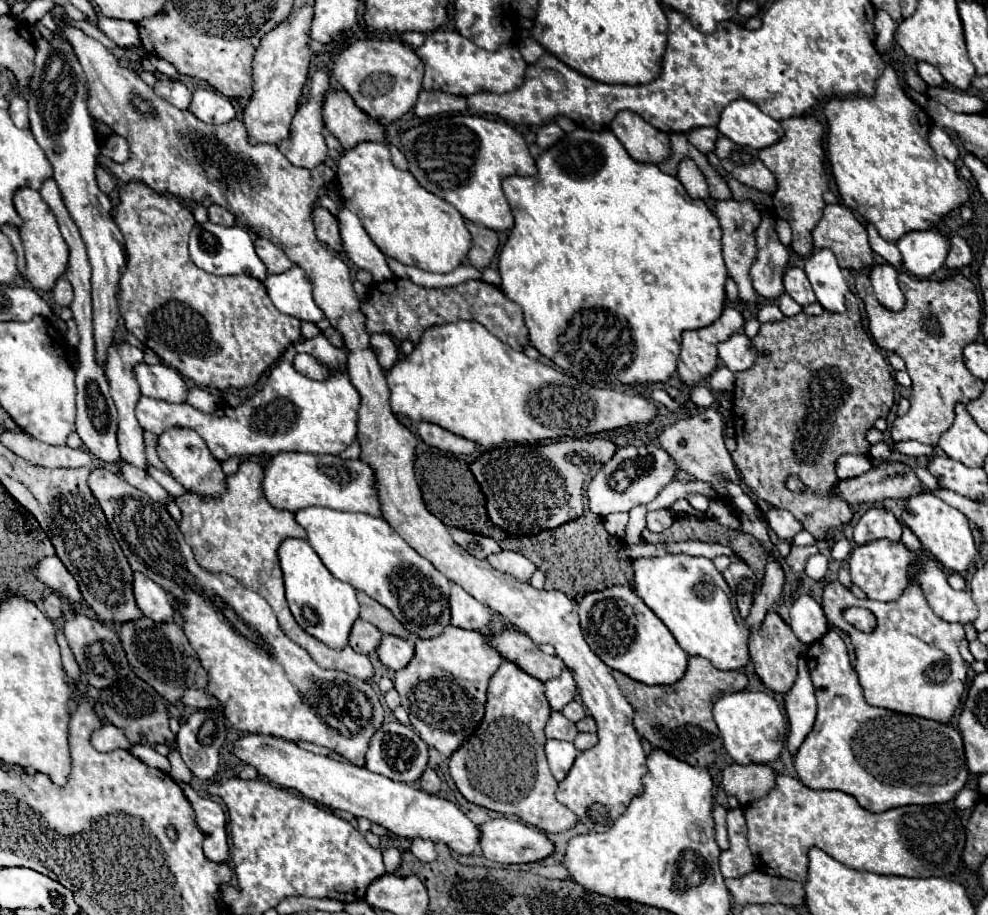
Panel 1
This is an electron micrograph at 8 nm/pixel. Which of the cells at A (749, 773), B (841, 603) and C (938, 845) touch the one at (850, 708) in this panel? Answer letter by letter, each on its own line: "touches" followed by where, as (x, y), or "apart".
A: apart
B: touches (889, 708)
C: touches (863, 806)

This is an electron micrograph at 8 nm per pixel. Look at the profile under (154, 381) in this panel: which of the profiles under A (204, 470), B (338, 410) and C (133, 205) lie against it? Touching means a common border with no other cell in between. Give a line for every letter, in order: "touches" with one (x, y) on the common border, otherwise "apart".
A: apart
B: touches (162, 399)
C: touches (175, 369)

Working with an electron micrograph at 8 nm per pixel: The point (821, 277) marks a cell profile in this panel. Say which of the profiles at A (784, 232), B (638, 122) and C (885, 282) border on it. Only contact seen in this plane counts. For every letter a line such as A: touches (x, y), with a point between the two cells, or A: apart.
A: apart
B: apart
C: apart

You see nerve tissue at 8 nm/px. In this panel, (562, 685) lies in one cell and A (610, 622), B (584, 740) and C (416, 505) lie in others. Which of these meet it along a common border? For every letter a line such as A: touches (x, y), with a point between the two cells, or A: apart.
A: apart
B: apart
C: touches (574, 679)

